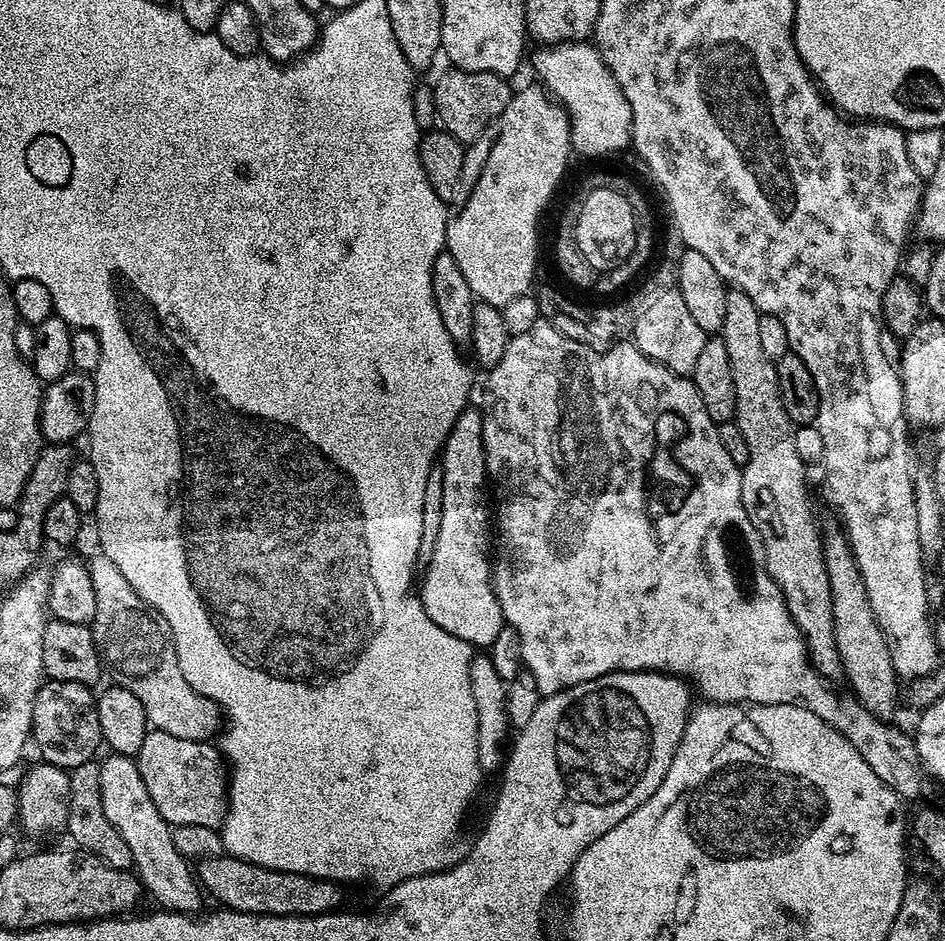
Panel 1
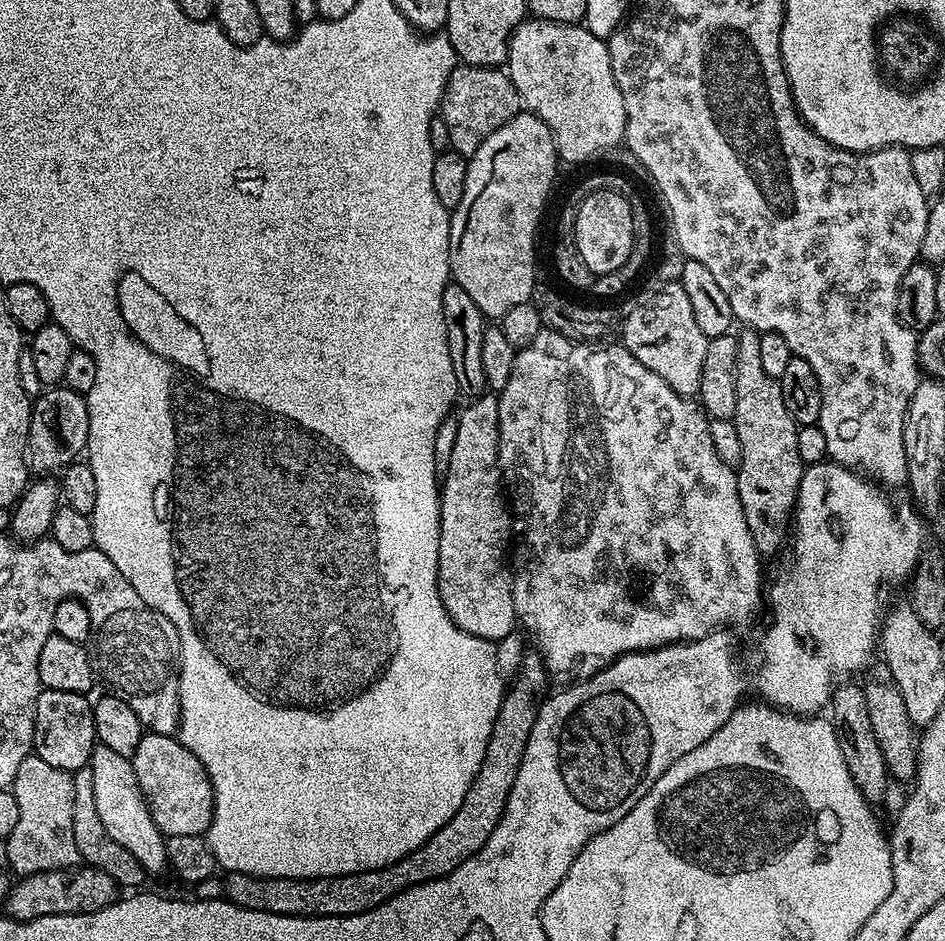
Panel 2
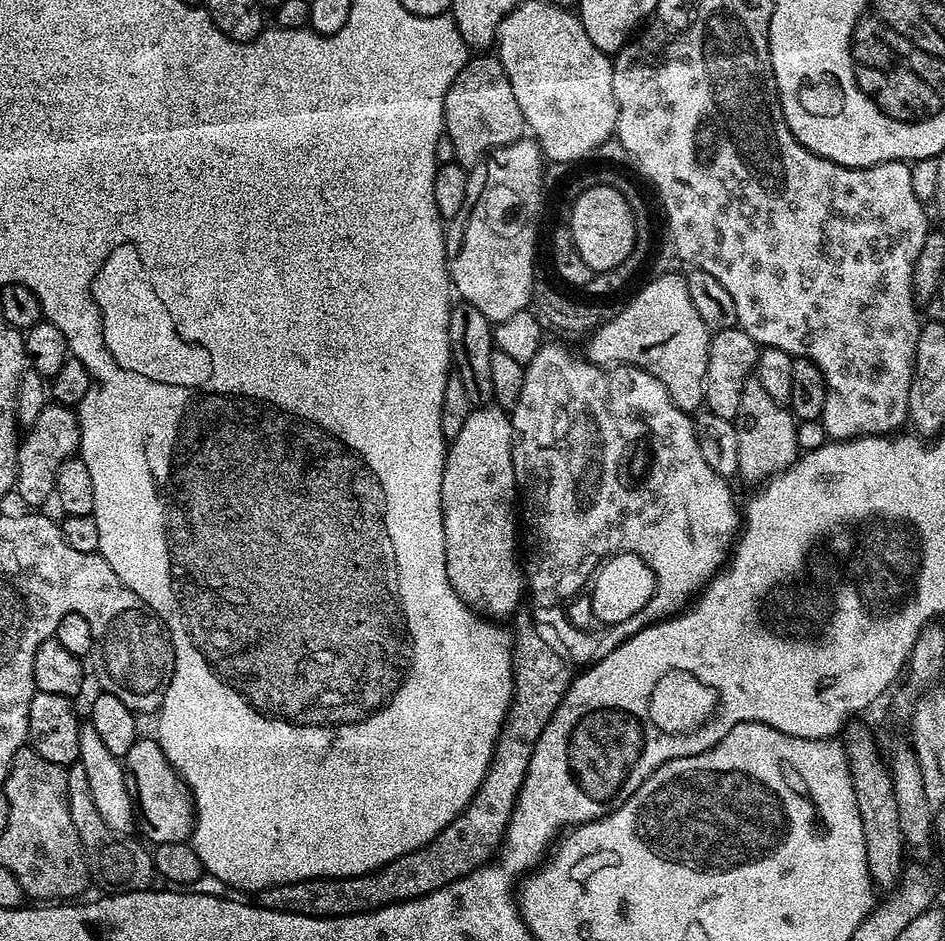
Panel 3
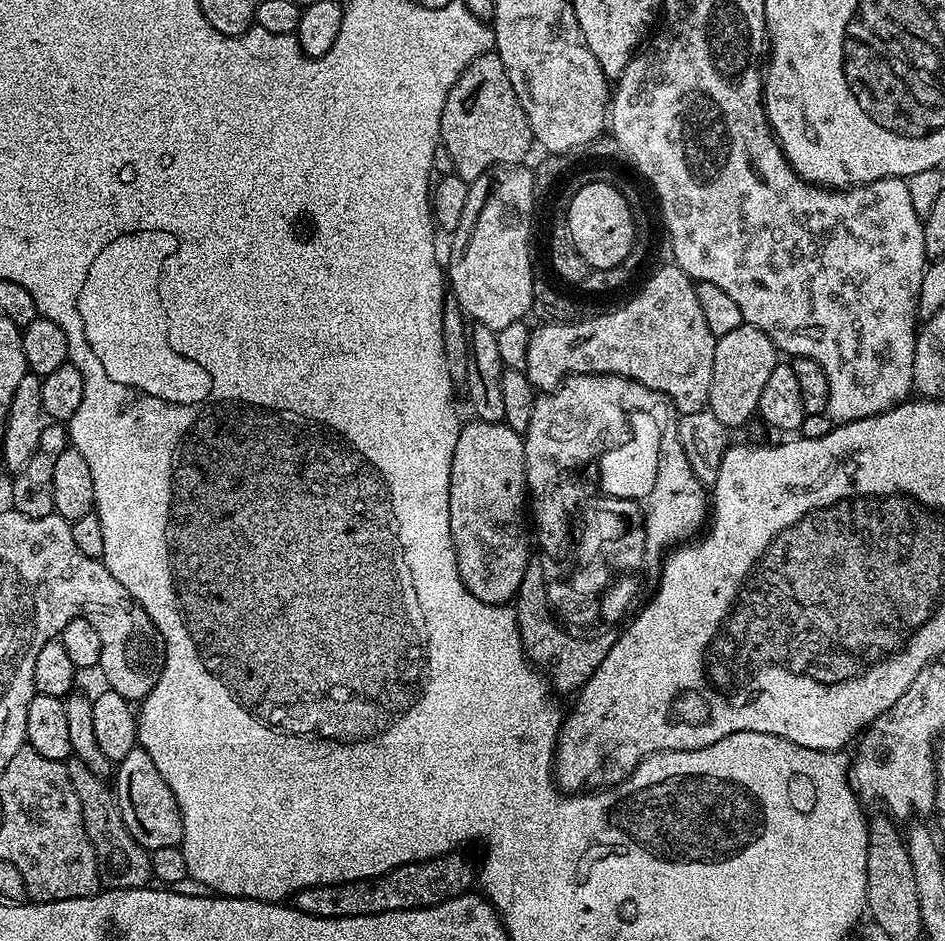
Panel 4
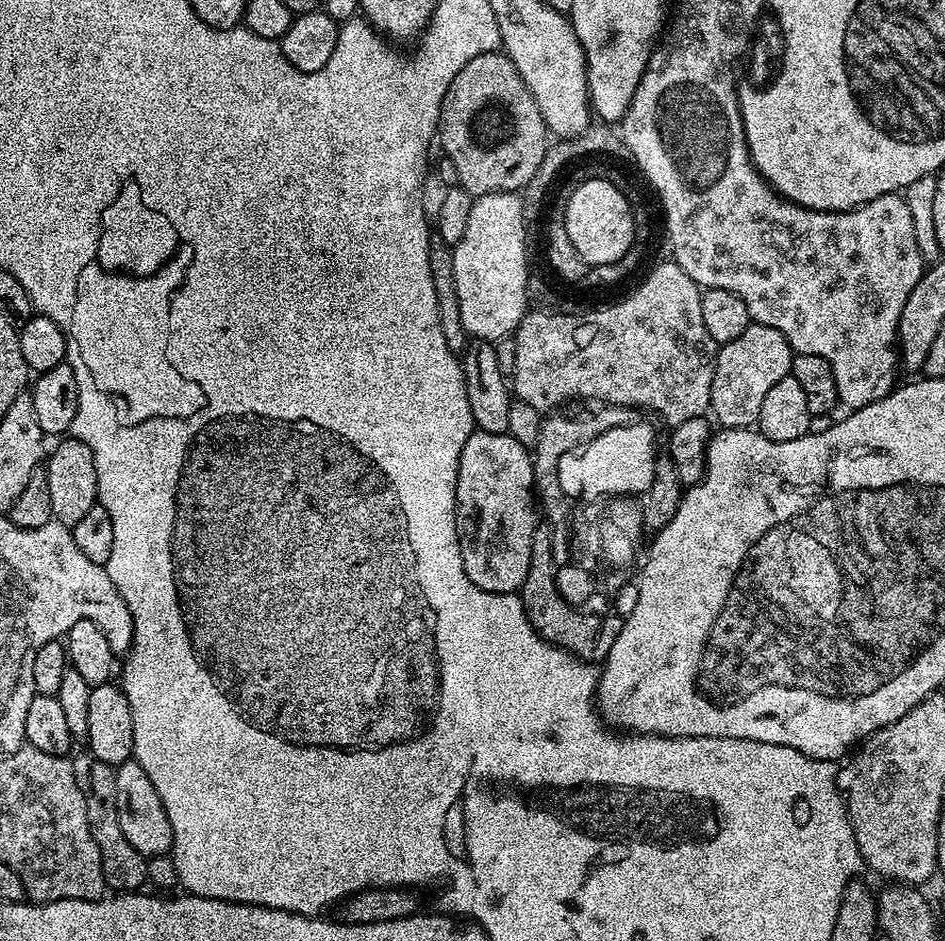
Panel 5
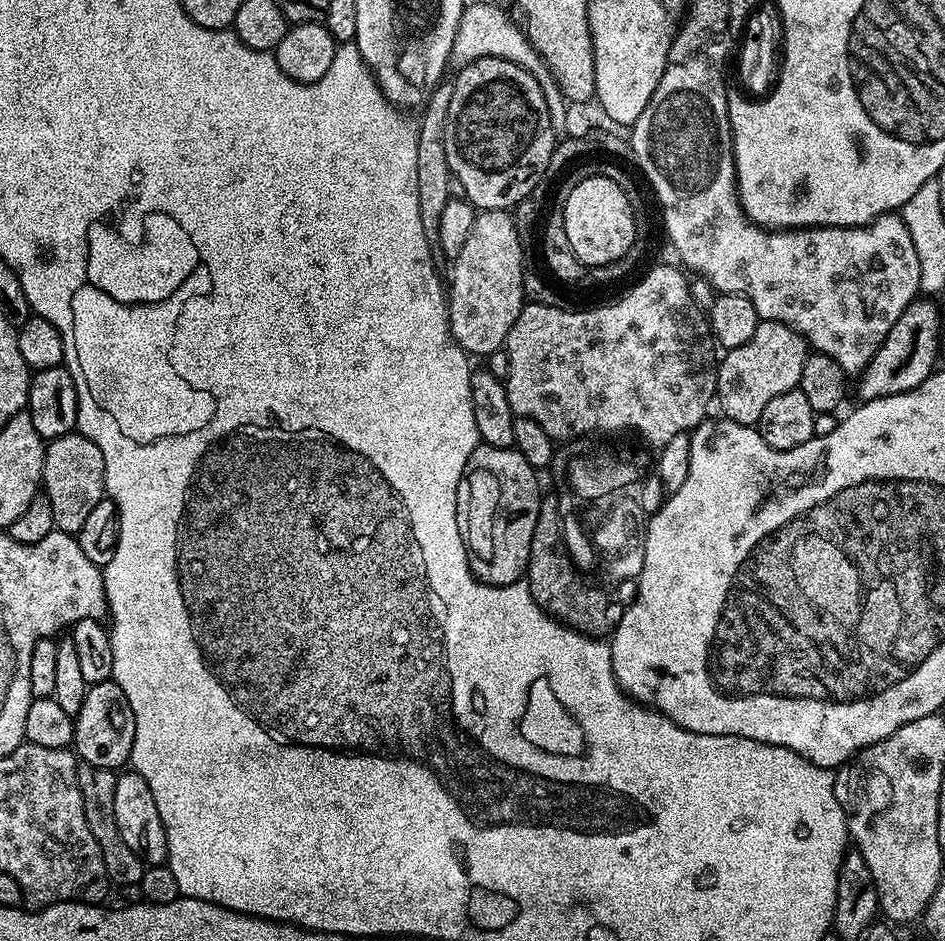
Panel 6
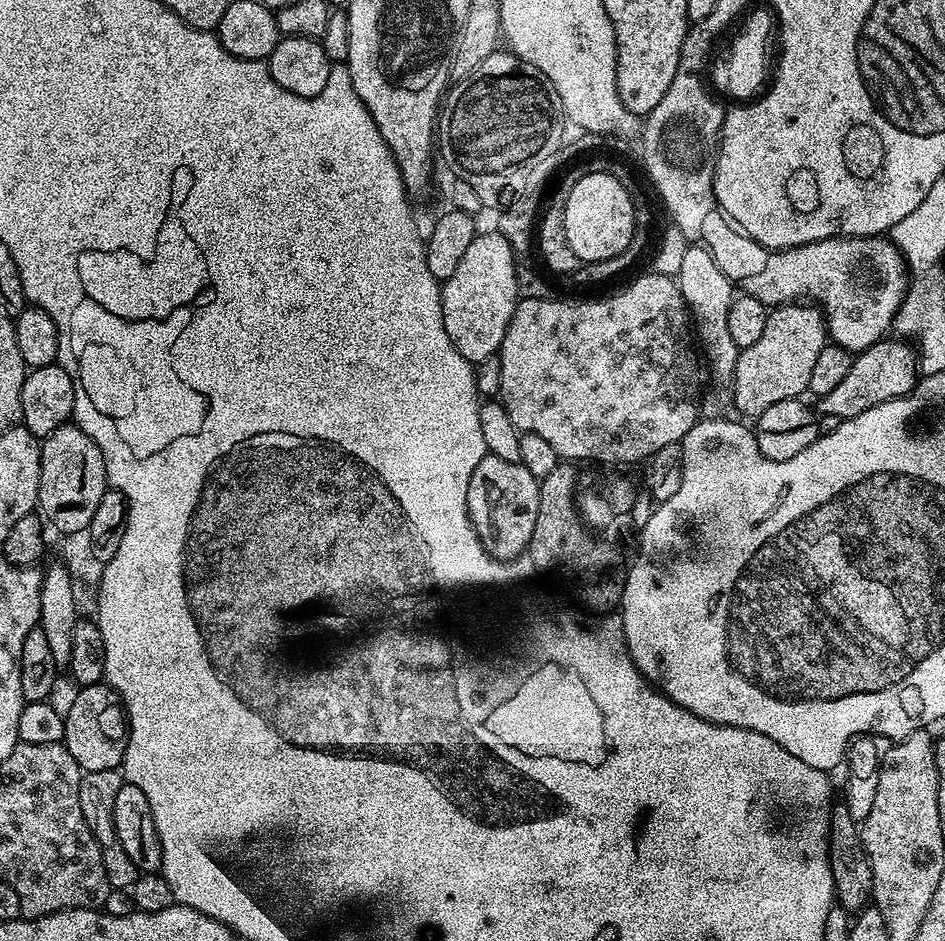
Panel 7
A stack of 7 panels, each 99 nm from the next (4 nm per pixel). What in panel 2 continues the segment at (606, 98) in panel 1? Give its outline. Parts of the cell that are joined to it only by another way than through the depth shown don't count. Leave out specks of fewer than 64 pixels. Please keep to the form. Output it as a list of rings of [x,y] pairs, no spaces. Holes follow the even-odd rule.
[[[525,18],[521,20],[520,25],[512,32],[512,37],[508,43],[508,58],[506,61],[506,71],[512,85],[515,86],[516,92],[520,95],[520,103],[533,116],[542,118],[542,122],[546,122],[546,126],[550,130],[550,134],[554,138],[554,146],[556,147],[556,155],[561,161],[564,160],[568,164],[584,164],[587,160],[595,158],[599,152],[604,152],[607,148],[618,145],[624,139],[624,131],[626,130],[626,106],[622,102],[622,90],[618,90],[618,82],[614,82],[614,70],[610,66],[610,50],[608,49],[608,41],[598,38],[594,34],[590,34],[590,30],[580,24],[559,24],[558,22],[550,22],[549,20],[538,20],[535,18]]]

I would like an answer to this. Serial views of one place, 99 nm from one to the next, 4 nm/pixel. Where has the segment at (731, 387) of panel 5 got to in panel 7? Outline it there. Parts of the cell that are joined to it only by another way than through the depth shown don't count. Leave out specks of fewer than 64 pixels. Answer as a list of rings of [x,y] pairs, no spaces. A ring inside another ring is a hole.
[[[811,302],[781,304],[773,307],[766,318],[764,333],[751,346],[739,349],[732,379],[732,404],[741,412],[741,417],[760,417],[770,406],[787,399],[800,398],[808,392],[810,373],[818,359],[818,354],[829,343],[828,326],[824,322],[824,313]]]

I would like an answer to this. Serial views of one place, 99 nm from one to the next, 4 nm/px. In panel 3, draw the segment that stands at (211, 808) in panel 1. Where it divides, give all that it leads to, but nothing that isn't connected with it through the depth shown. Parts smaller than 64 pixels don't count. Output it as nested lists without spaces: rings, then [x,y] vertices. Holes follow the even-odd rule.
[[[137,738],[134,746],[130,746],[126,757],[126,775],[134,797],[135,827],[138,832],[140,828],[139,835],[152,846],[162,842],[187,841],[191,837],[192,827],[196,825],[196,807],[192,801],[192,792],[174,770],[174,766],[170,766],[155,738]]]

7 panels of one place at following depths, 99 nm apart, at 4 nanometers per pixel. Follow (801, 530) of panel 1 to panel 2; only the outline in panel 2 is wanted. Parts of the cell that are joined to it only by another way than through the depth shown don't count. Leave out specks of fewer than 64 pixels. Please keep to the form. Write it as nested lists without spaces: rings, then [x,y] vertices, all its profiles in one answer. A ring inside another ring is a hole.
[[[741,331],[736,336],[738,346],[738,362],[734,378],[735,405],[732,425],[738,430],[738,439],[742,442],[742,462],[735,469],[738,498],[742,502],[742,514],[746,518],[746,526],[754,538],[754,546],[761,557],[768,558],[776,552],[776,548],[785,547],[786,533],[794,516],[796,499],[800,483],[804,477],[805,464],[798,454],[798,425],[790,418],[790,410],[786,410],[786,402],[782,402],[782,390],[779,379],[766,374],[761,365],[761,347],[759,332]],[[840,682],[833,687],[830,697],[830,719],[836,729],[836,741],[842,750],[842,758],[846,758],[846,770],[850,770],[850,778],[854,778],[854,786],[864,795],[869,804],[876,806],[888,792],[890,777],[888,767],[882,758],[882,750],[878,746],[878,738],[874,738],[874,726],[870,726],[870,709],[866,706],[866,694],[859,683]]]

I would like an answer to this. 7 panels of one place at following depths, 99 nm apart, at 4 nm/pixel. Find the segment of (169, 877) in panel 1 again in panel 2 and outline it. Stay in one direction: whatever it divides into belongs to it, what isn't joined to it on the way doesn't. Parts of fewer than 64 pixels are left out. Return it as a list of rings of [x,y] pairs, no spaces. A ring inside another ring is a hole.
[[[97,743],[87,767],[94,778],[94,806],[98,809],[98,819],[102,821],[106,834],[110,834],[110,838],[114,838],[118,846],[130,850],[130,854],[138,858],[138,866],[142,866],[149,877],[165,871],[168,868],[164,845],[166,837],[158,830],[150,814],[148,804],[144,800],[144,791],[138,786],[131,759],[110,750],[110,746]]]

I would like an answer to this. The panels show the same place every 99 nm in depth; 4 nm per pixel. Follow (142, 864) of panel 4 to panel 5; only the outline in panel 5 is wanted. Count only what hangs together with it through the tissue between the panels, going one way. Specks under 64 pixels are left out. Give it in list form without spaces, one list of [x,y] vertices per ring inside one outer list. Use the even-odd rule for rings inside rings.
[[[87,750],[78,752],[71,757],[74,782],[78,782],[78,790],[82,790],[82,798],[86,802],[86,822],[90,826],[90,834],[94,834],[94,842],[98,842],[105,885],[116,894],[143,889],[148,878],[148,860],[141,852],[134,850],[134,846],[126,842],[126,834],[122,834],[122,822],[118,822],[118,789],[114,782],[116,769],[113,765],[102,762],[102,758],[94,758]]]

